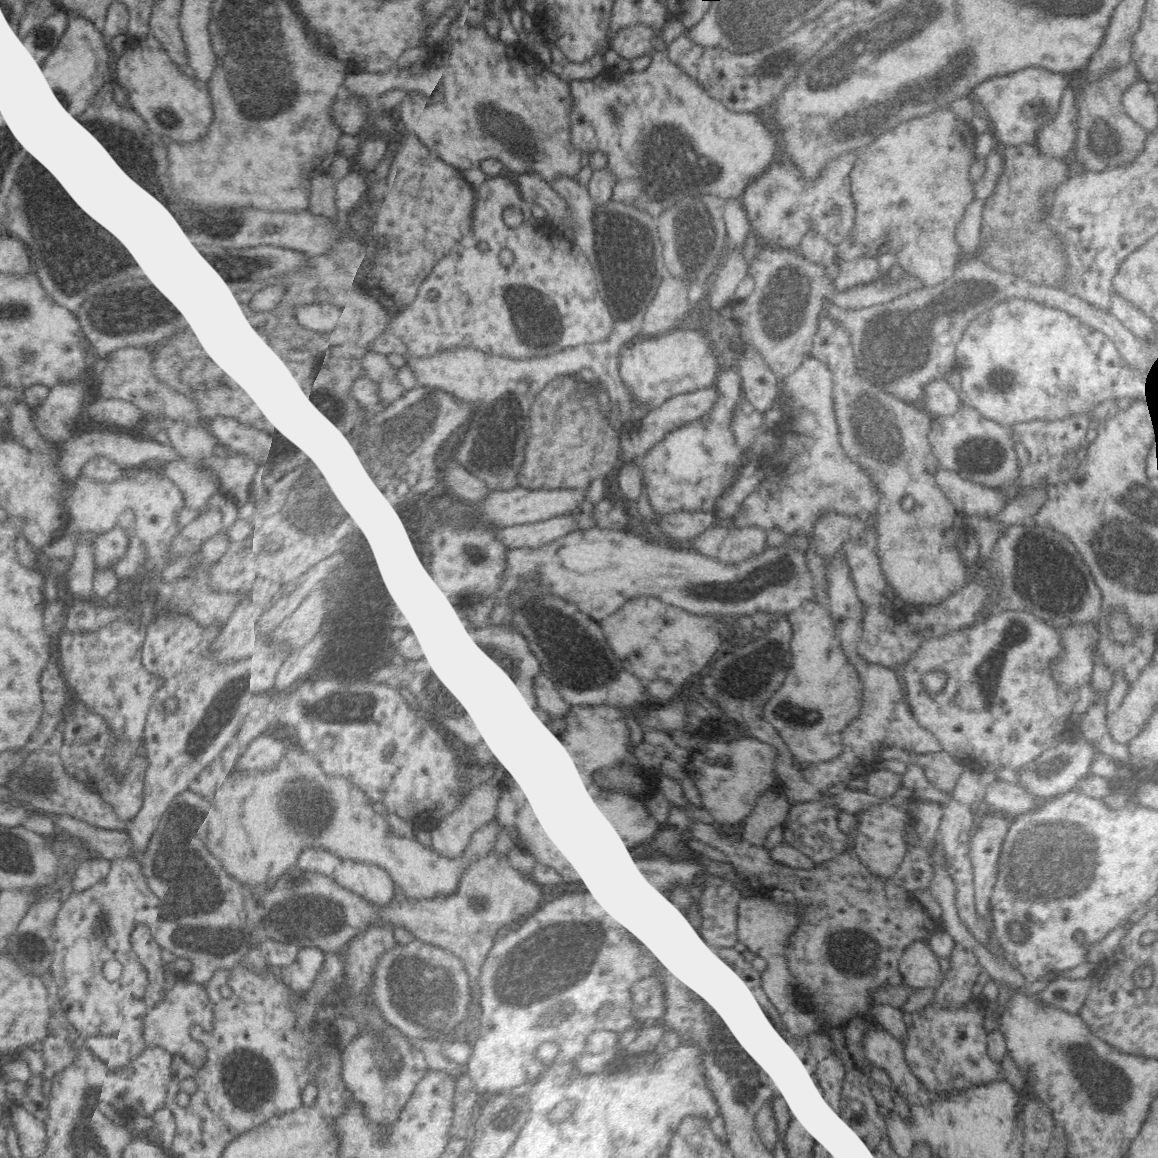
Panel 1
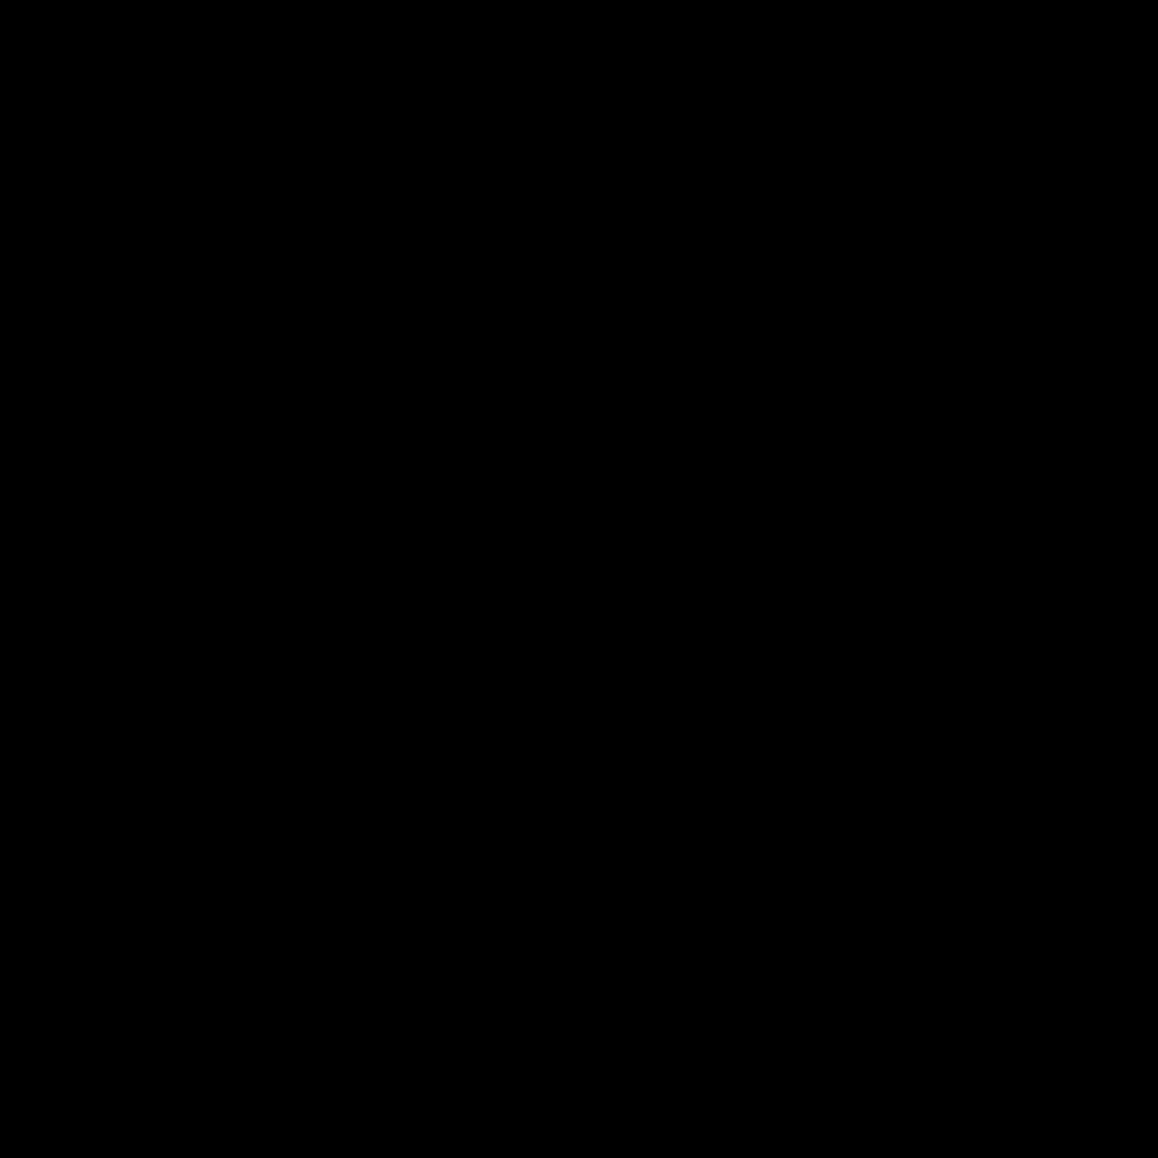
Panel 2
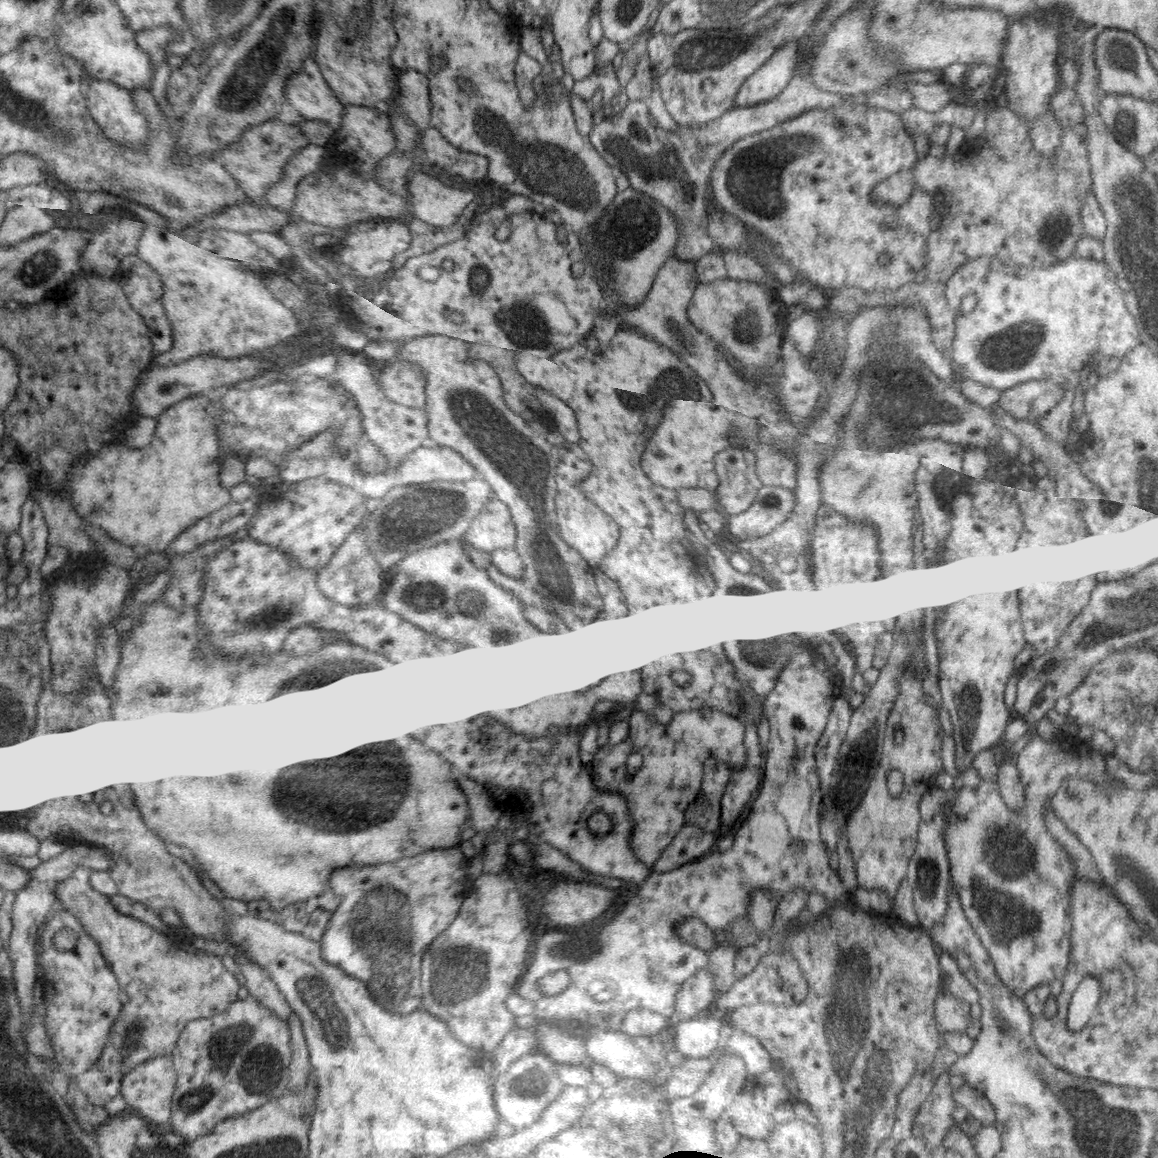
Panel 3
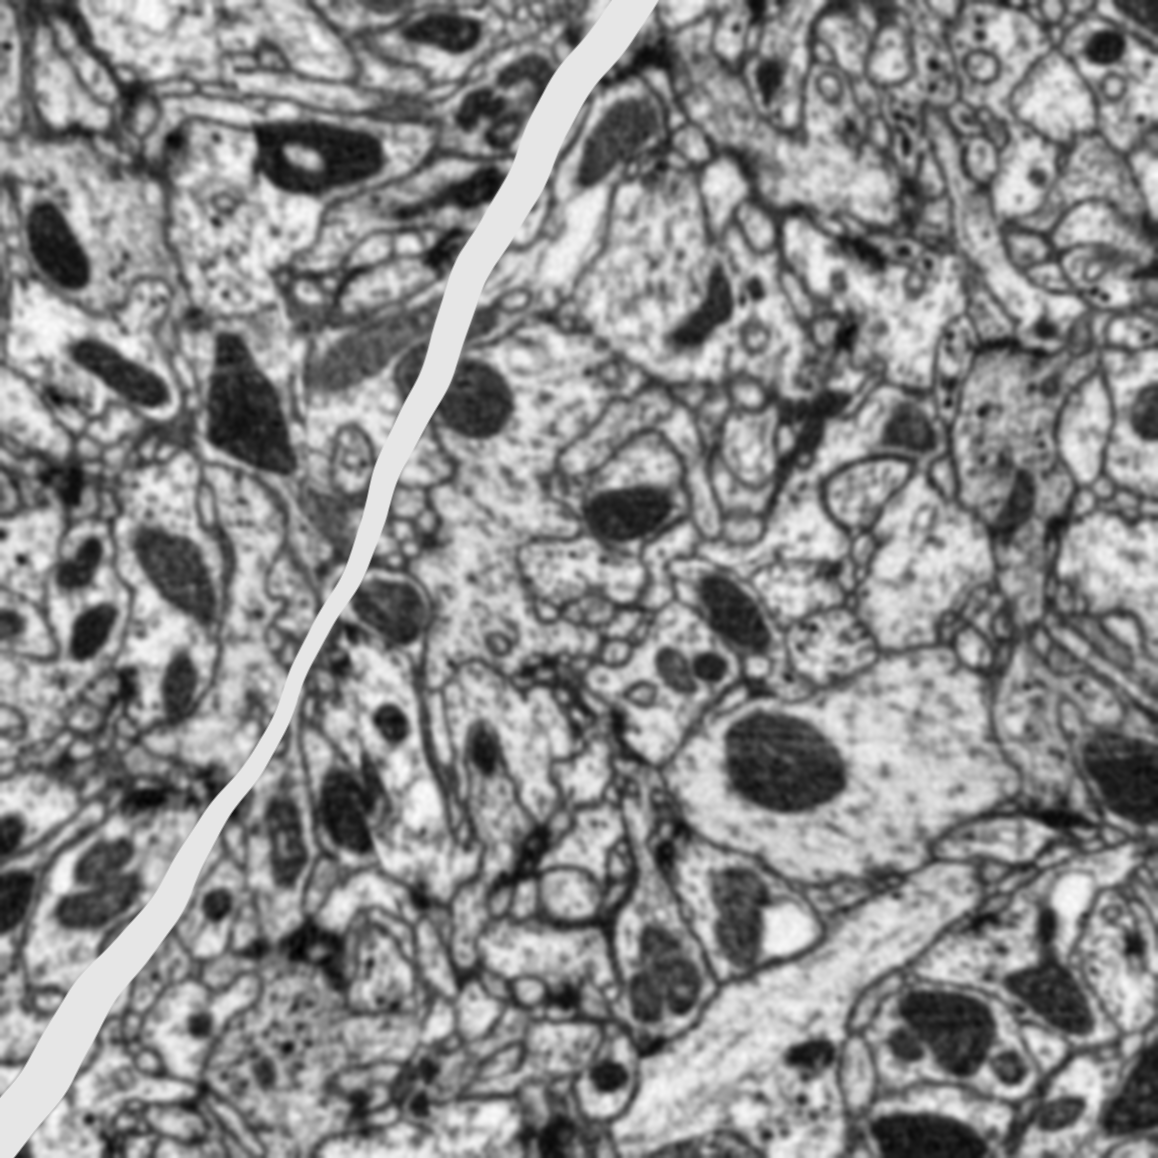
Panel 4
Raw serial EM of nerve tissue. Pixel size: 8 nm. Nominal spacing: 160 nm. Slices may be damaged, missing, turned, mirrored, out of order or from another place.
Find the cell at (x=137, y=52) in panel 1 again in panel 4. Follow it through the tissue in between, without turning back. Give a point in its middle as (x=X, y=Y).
(x=1054, y=100)

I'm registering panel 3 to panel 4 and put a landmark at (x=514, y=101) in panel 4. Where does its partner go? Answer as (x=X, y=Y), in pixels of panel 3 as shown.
(x=633, y=143)

